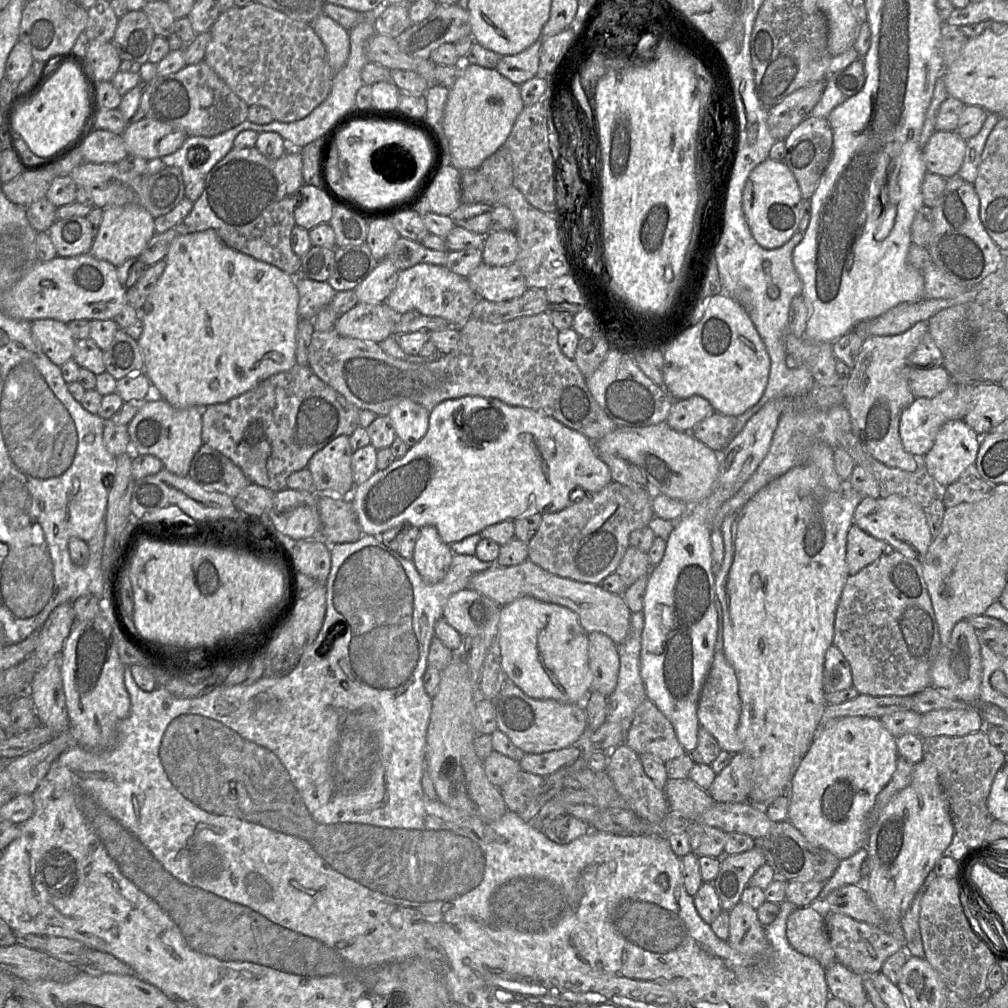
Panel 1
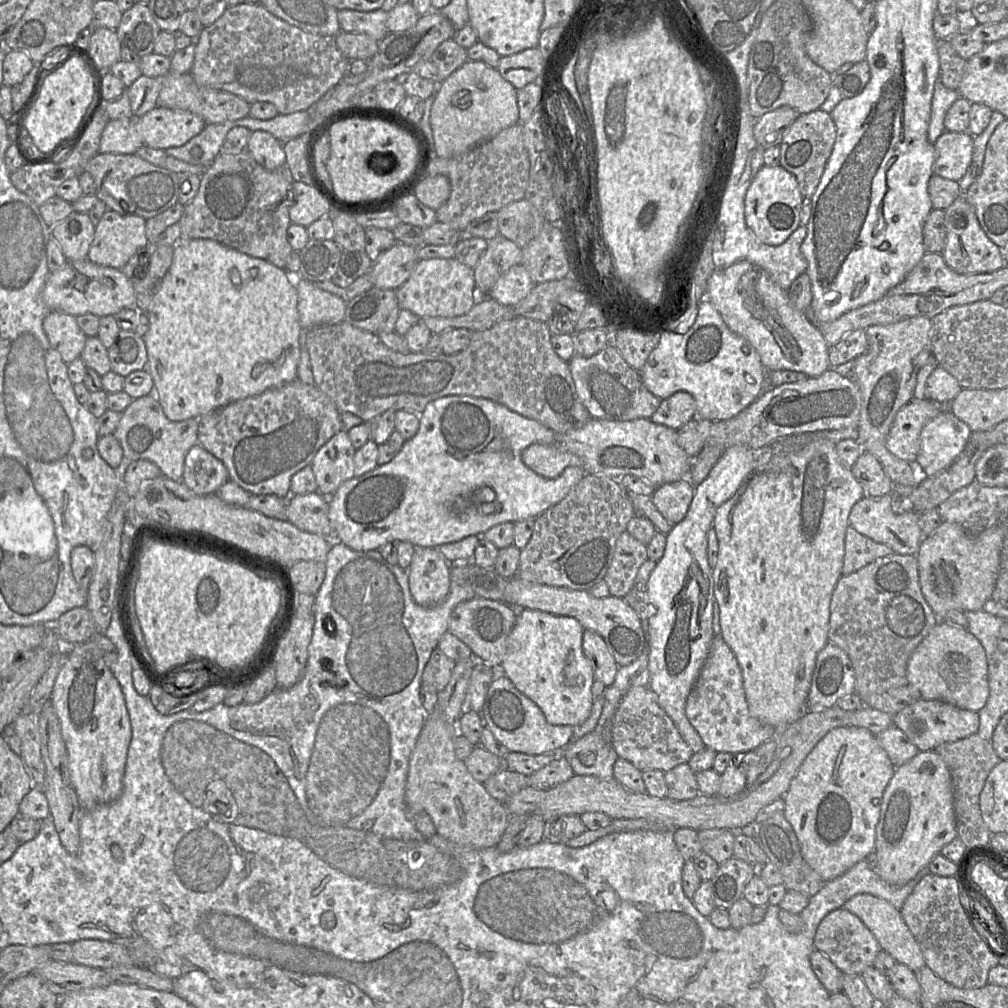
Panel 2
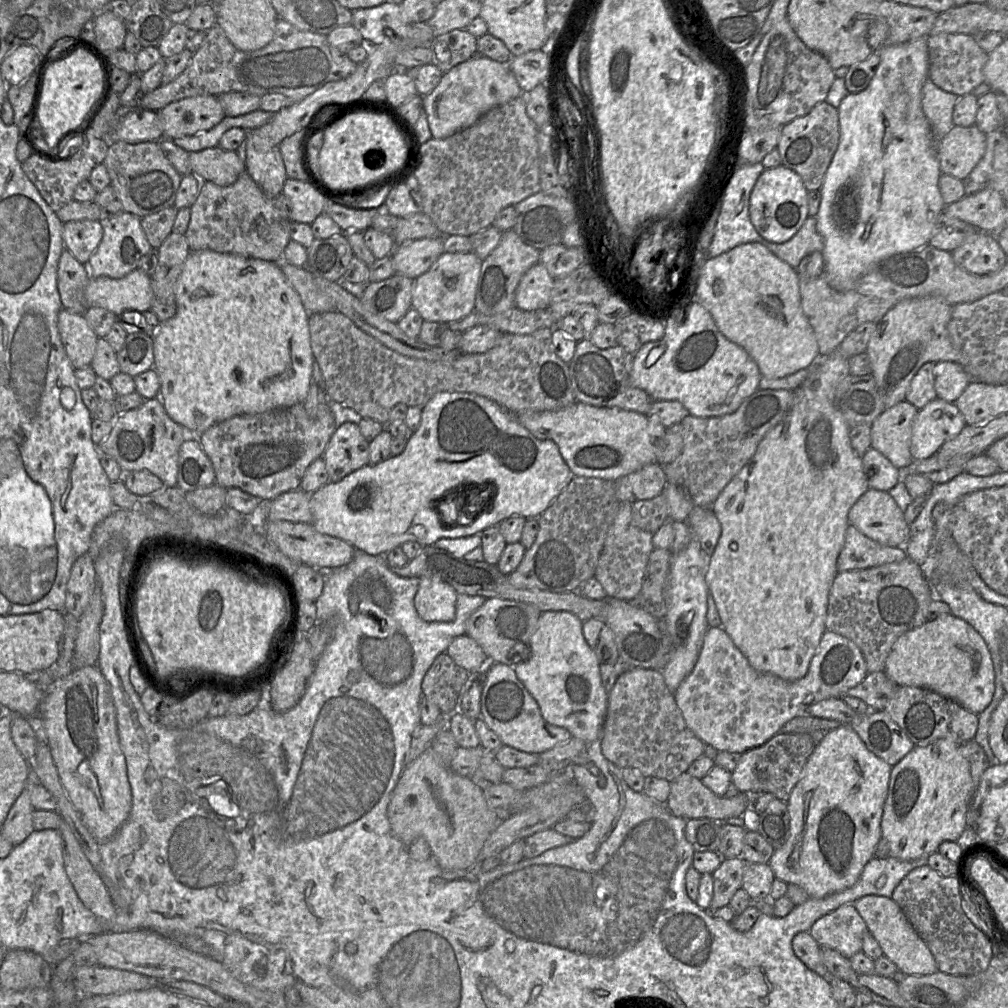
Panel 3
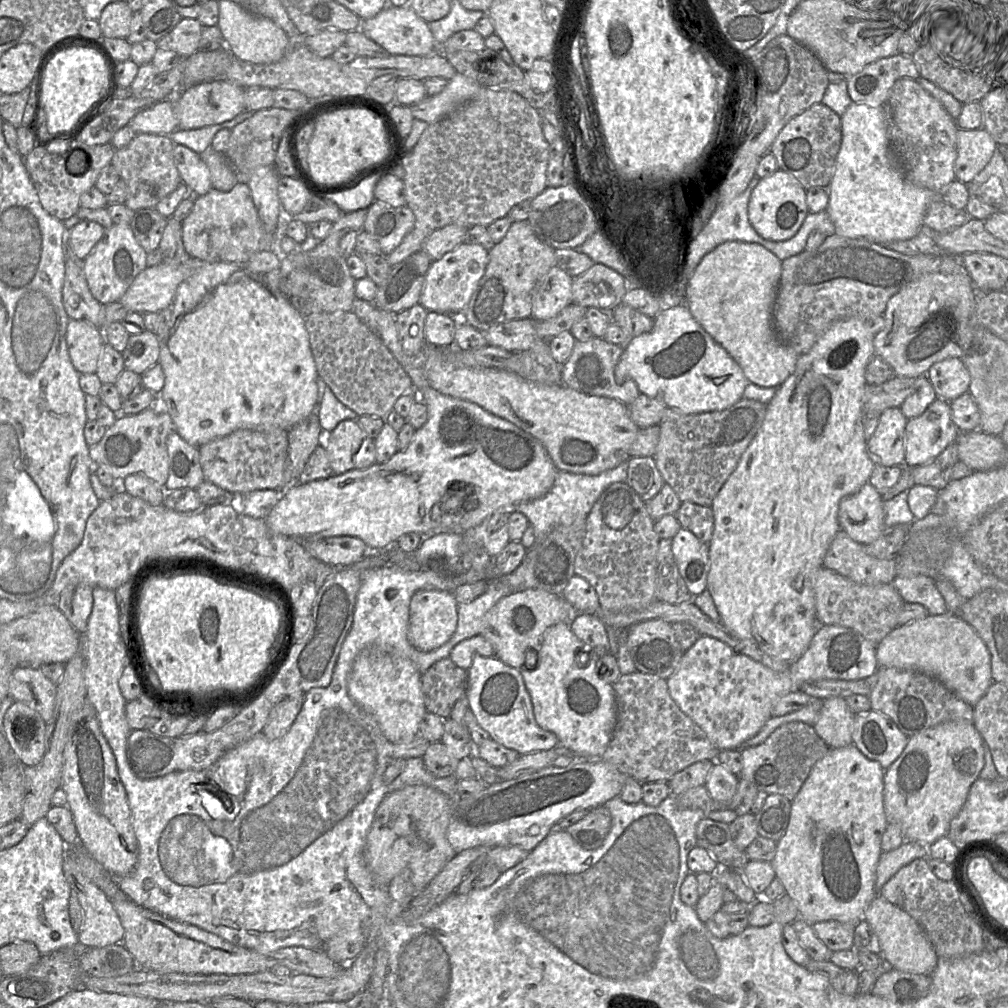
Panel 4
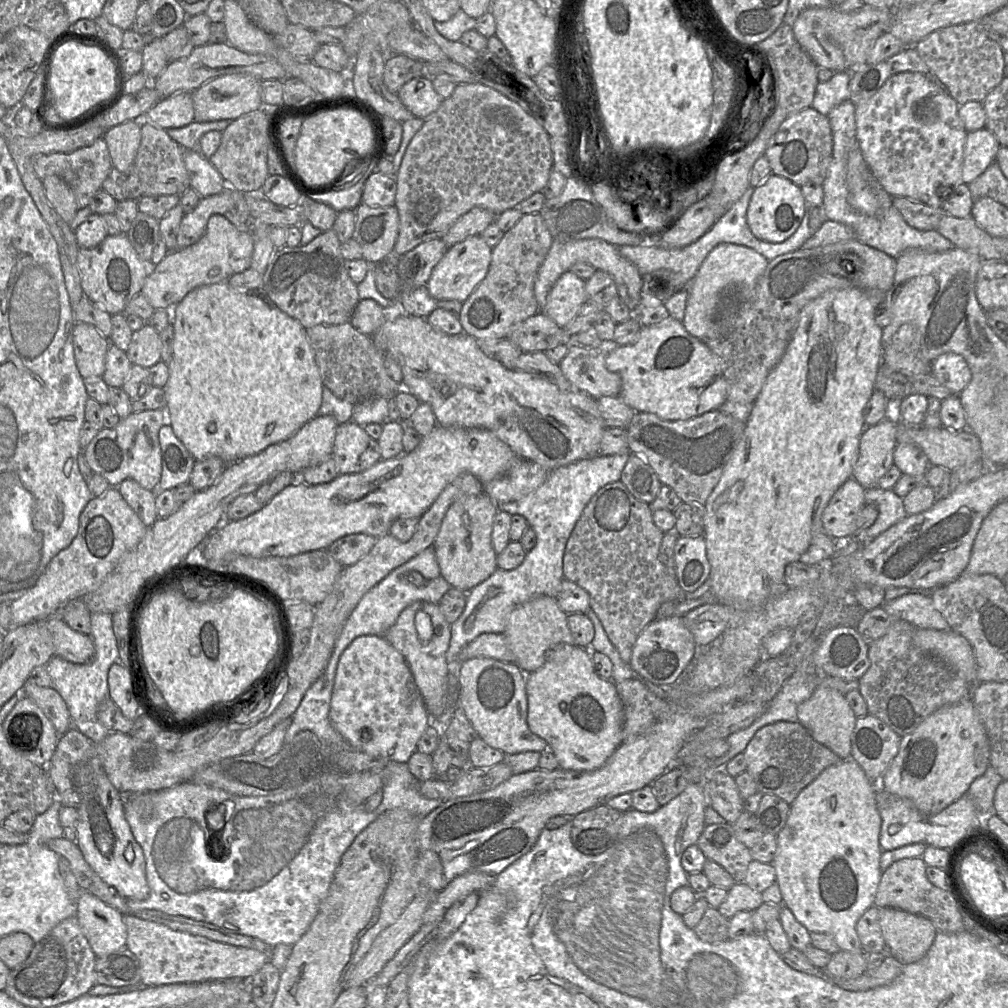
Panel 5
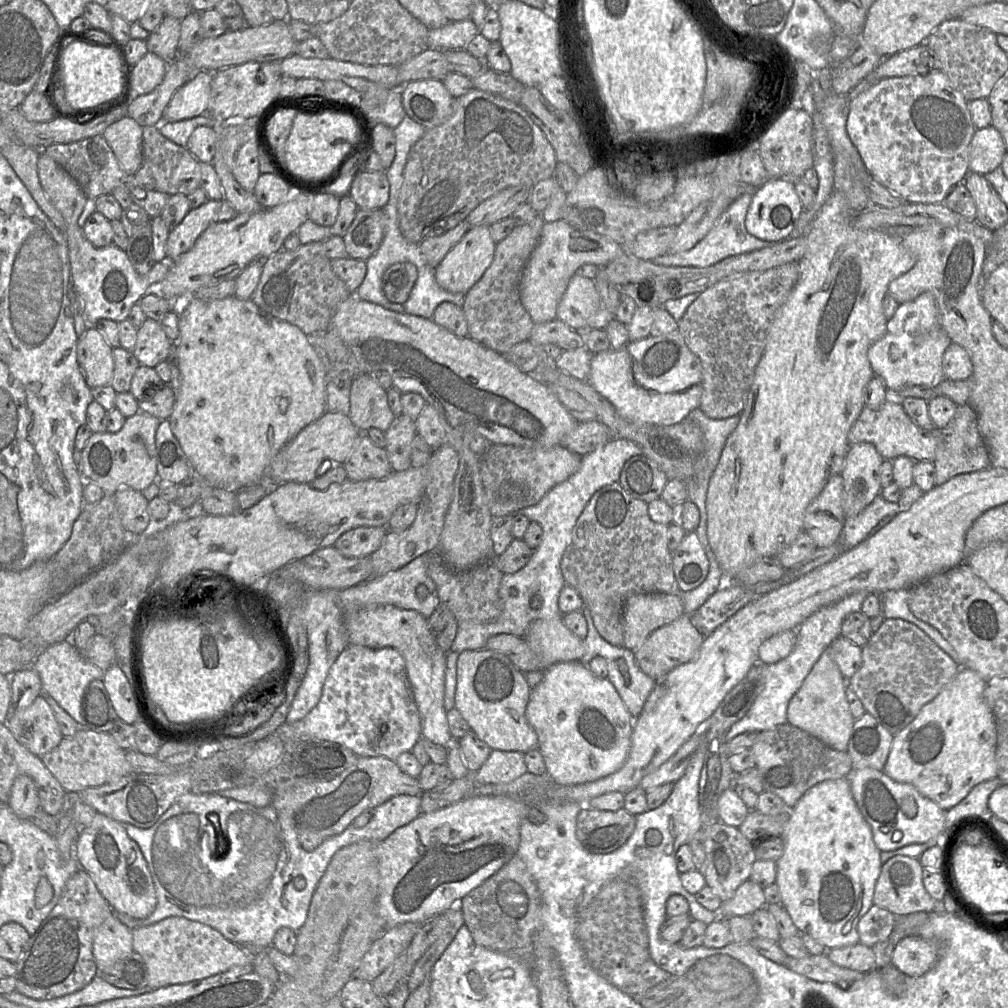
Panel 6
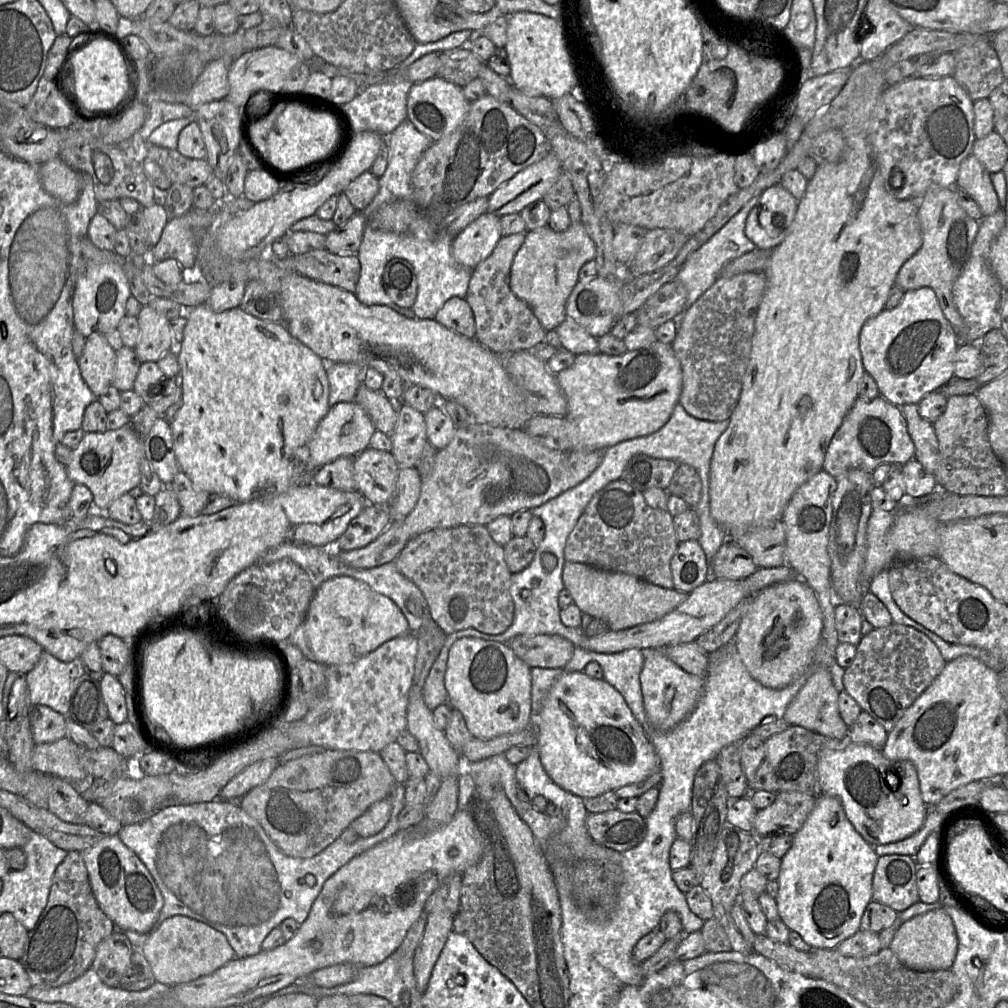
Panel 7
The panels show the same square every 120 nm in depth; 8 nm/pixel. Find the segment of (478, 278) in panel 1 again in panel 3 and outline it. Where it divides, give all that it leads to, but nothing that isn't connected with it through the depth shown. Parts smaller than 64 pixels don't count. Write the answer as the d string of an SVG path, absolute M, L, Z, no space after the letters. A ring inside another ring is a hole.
M540 262L533 265L521 278L515 292L515 306L524 311L545 309L549 306L554 279Z

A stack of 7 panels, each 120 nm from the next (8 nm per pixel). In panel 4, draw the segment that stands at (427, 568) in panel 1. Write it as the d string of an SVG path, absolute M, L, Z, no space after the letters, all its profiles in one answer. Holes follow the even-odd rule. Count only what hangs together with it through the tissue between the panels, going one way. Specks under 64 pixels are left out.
M420 590L410 601L408 639L418 650L429 652L445 644L458 622L458 603L453 592Z

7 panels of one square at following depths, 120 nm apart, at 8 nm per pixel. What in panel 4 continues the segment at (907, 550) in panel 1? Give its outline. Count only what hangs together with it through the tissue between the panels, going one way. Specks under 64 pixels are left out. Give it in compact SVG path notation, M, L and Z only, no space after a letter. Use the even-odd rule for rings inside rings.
M866 483L856 493L841 499L838 509L840 530L863 545L877 540L886 530L881 492Z

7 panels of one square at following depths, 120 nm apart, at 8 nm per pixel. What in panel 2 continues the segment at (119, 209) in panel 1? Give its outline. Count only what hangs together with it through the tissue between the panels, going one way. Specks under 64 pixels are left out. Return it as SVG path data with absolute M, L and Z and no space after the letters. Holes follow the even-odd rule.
M108 209L95 228L88 260L121 269L139 250L149 248L145 233L146 219L137 215L120 215Z

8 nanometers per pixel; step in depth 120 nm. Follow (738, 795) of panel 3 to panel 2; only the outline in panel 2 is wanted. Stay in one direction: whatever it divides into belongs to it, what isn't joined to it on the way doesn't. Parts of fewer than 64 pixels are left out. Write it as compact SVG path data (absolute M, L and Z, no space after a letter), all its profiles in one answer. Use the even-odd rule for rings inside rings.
M689 763L677 765L665 773L667 797L676 801L692 800L700 795L695 774Z

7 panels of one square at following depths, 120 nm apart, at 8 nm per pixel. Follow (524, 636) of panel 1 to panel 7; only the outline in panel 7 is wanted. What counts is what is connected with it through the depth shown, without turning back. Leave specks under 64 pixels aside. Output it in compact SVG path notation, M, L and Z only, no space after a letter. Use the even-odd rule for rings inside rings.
M564 671L549 690L538 716L536 747L550 778L564 790L585 799L640 782L660 769L654 745L624 697L604 679L591 678L584 672Z

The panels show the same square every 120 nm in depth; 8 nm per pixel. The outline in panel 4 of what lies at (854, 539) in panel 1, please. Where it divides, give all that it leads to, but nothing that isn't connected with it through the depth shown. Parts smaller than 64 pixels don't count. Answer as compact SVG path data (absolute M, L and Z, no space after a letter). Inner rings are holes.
M843 530L833 538L823 567L864 585L890 584L897 575L897 560L878 559L866 552L865 545L854 541Z

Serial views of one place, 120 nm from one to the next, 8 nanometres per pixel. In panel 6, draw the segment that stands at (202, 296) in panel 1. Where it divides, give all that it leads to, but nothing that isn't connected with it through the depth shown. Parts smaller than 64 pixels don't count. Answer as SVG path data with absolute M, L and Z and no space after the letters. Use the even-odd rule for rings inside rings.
M234 295L218 300L191 299L180 303L178 313L179 335L177 339L177 357L180 369L180 390L175 400L172 413L167 418L172 433L178 440L191 467L192 473L216 488L237 492L249 485L257 485L272 459L301 430L317 421L326 412L327 372L324 364L312 345L309 336L300 328L279 320L260 309L251 299L242 300Z

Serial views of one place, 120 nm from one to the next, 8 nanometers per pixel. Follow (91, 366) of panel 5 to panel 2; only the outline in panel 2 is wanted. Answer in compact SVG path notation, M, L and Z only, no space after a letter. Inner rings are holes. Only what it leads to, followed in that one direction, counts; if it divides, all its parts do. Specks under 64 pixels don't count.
M50 311L42 326L50 345L59 352L66 364L80 357L87 336L78 326L76 317L60 311Z

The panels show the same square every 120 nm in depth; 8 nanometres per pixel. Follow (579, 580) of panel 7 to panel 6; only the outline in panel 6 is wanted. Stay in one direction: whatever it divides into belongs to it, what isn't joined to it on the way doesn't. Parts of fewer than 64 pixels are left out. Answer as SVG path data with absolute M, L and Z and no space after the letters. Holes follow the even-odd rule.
M632 594L623 607L624 647L637 651L656 629L684 613L682 595Z

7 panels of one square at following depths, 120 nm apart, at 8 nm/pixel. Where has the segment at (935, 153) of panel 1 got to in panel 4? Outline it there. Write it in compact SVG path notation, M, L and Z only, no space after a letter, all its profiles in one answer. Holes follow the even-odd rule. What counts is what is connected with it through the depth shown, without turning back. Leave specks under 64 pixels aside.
M983 128L957 132L957 156L953 171L955 179L967 184L990 161L998 144Z

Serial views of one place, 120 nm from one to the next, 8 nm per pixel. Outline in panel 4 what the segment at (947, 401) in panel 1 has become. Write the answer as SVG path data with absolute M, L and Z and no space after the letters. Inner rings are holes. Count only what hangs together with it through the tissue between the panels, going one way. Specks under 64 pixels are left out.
M900 407L887 408L880 414L877 427L867 440L867 449L874 464L886 467L904 465L907 422Z

